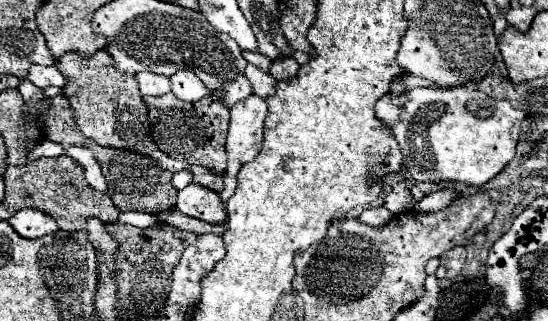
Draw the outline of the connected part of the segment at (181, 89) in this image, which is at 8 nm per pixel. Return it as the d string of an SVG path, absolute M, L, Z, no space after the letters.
M180 71L172 75L170 81L172 81L172 93L182 101L198 101L206 95L212 95L212 89L208 89L192 71Z

